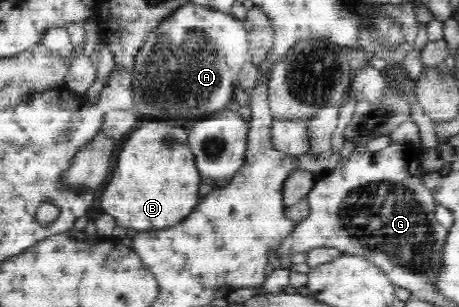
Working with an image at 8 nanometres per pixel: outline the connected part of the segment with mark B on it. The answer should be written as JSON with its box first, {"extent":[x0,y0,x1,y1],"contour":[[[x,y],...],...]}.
{"extent":[100,120,202,231],"contour":[[[142,120],[130,133],[128,141],[118,153],[116,169],[112,171],[112,177],[100,197],[100,207],[108,215],[116,217],[118,225],[132,227],[136,231],[163,230],[178,225],[178,221],[182,222],[184,217],[188,217],[195,210],[202,198],[198,193],[202,178],[195,164],[195,156],[188,146],[187,131],[188,127],[183,125],[170,125],[161,120]]]}

